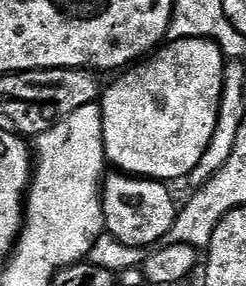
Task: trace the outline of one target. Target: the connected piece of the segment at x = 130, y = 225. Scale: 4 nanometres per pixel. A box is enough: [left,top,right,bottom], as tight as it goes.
[102,172,176,248]

